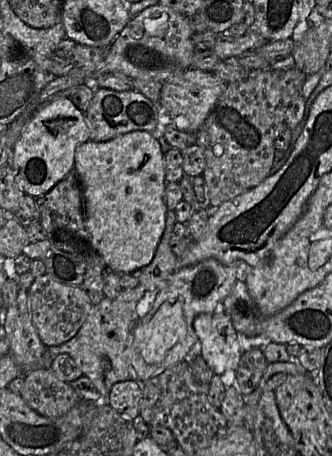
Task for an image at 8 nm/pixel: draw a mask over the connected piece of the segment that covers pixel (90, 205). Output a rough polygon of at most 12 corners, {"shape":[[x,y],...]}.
{"shape":[[150,132],[75,152],[106,269],[151,263],[166,214]]}

